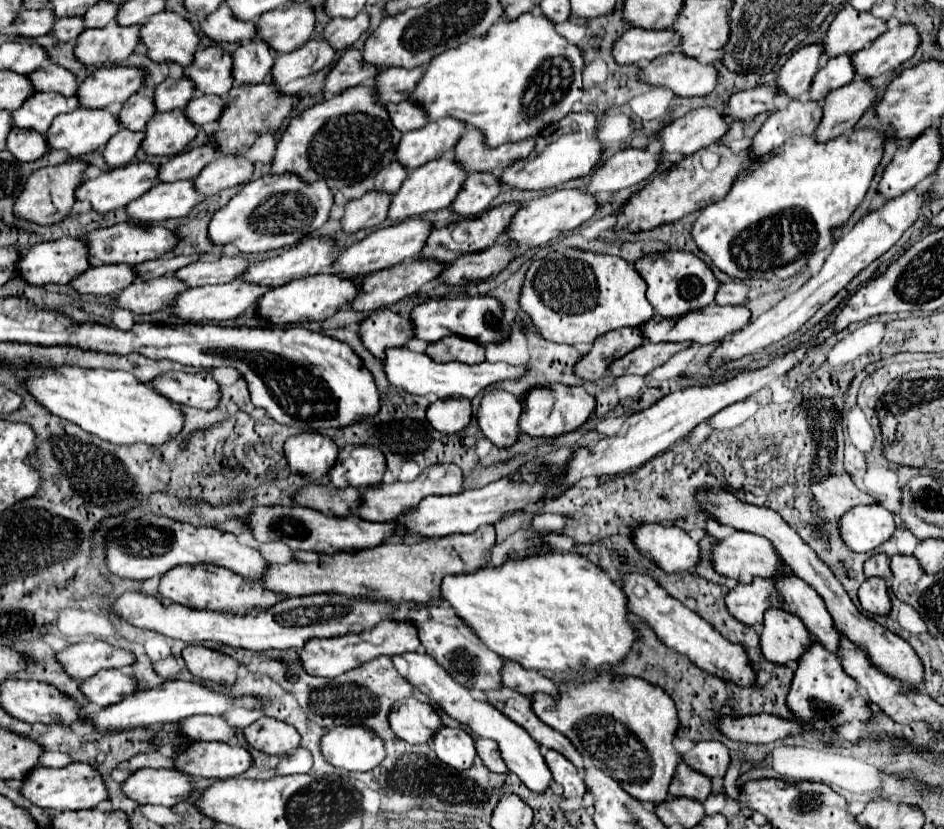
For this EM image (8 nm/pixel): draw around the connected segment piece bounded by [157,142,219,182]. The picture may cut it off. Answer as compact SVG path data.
M207 142L199 148L181 152L177 156L173 156L171 160L167 160L165 164L161 164L157 168L157 178L159 178L159 182L195 180L195 176L203 170L203 166L207 166L211 160L215 160L215 156L219 156L215 144Z

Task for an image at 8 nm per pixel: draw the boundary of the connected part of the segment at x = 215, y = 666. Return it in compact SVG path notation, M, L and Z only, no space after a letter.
M201 644L187 646L183 660L189 672L199 680L213 680L217 684L233 684L237 680L239 664L225 652L205 648Z

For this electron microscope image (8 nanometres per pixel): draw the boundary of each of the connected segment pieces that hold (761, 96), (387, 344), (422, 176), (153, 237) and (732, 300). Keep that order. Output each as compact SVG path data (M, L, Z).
M753 88L745 92L735 92L727 106L723 108L723 116L731 120L745 120L749 116L757 116L761 112L771 112L773 110L773 98L775 98L775 88Z
M391 310L371 312L359 328L363 344L377 358L385 358L387 348L403 348L415 334L415 326L409 318L403 318Z
M445 158L431 160L431 164L425 164L423 168L413 170L405 178L401 188L391 196L387 220L401 222L407 218L421 216L425 212L435 212L435 210L451 206L451 200L455 200L455 192L459 192L459 184L463 184L463 180L465 180L465 172L453 160L445 160Z
M121 222L109 228L93 230L85 236L85 242L89 246L89 264L101 266L101 264L141 264L147 260L155 260L165 252L171 252L177 244L177 236L161 226L135 226L133 222Z
M731 280L727 284L721 284L717 290L717 304L727 306L727 304L745 304L749 294L749 286L739 280Z

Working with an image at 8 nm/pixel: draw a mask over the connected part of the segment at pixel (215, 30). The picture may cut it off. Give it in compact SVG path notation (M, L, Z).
M223 4L215 12L207 14L201 22L201 34L211 38L213 42L241 42L251 40L255 36L255 28L251 22L231 20L231 12Z

